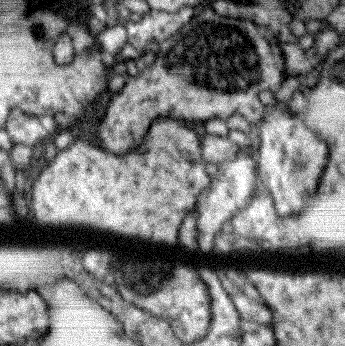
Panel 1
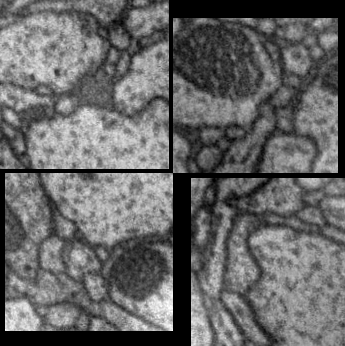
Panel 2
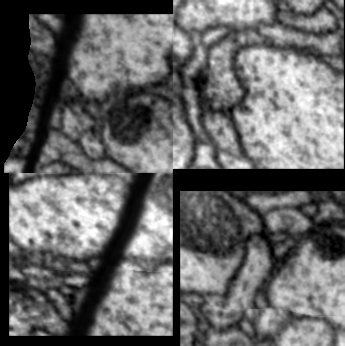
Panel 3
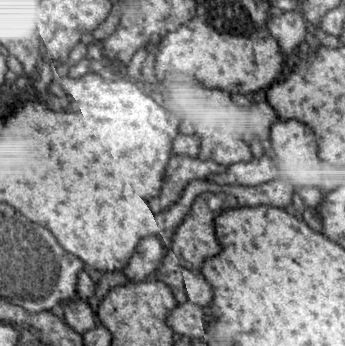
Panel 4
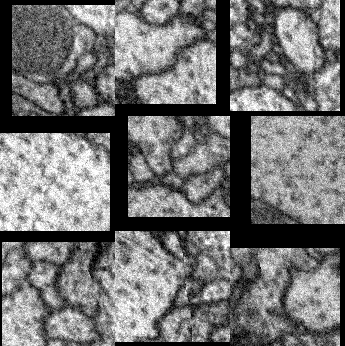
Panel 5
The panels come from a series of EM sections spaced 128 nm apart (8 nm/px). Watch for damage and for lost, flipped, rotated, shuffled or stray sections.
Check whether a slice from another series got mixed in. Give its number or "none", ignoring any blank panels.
none

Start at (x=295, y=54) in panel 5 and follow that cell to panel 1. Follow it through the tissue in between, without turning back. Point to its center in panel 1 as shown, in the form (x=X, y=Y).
(x=290, y=161)

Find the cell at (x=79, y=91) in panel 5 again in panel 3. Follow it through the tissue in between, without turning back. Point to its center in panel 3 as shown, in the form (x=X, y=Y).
(x=75, y=120)

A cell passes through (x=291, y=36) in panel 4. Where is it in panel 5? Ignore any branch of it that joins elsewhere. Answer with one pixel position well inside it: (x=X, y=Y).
(x=160, y=9)

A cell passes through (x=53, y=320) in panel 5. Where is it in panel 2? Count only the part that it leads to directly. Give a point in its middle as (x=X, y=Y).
(x=235, y=303)

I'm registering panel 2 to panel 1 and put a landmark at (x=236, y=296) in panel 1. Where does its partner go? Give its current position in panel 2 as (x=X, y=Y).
(x=250, y=328)

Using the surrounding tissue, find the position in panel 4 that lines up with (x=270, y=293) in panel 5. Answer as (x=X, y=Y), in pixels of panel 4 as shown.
(x=157, y=43)

